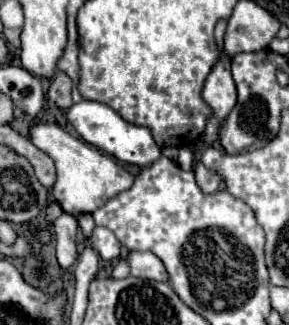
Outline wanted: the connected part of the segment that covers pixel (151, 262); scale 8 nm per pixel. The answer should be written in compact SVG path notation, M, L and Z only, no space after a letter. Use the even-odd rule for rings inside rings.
M130 251L130 275L138 279L154 279L154 281L168 281L168 271L164 263L148 251Z

